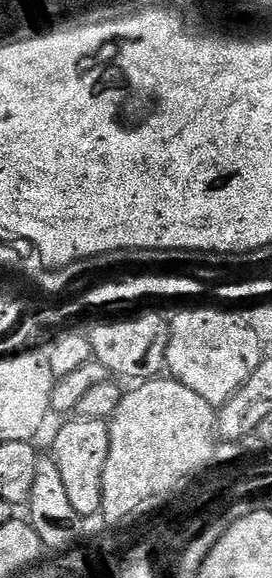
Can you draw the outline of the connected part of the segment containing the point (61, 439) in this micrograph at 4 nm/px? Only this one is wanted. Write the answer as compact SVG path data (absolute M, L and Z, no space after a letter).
M80 416L63 421L66 422L54 433L54 462L60 469L60 476L64 479L64 488L68 491L72 507L83 519L97 518L102 511L102 480L104 463L108 463L110 426L100 419L84 419Z

